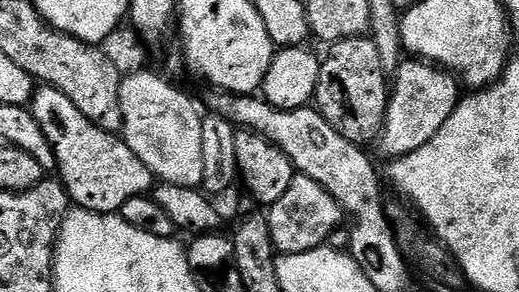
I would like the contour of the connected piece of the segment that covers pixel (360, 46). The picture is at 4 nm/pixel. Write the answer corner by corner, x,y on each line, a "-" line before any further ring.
368,35
348,36
338,44
328,45
324,53
315,107
317,111
352,144
369,146
385,130
385,115
389,109
391,80
379,58
379,46

